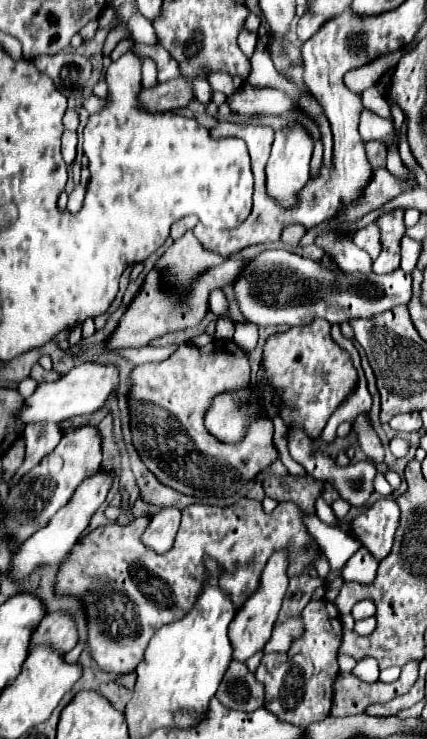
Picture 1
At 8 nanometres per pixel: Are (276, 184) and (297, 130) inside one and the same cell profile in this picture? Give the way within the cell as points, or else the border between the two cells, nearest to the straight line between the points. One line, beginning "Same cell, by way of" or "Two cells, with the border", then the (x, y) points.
Same cell, by way of (294, 157)

